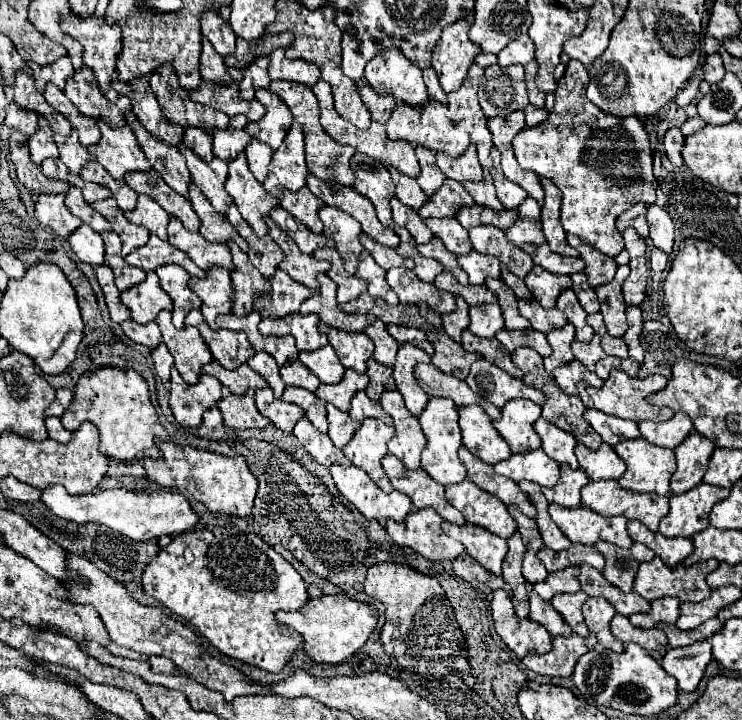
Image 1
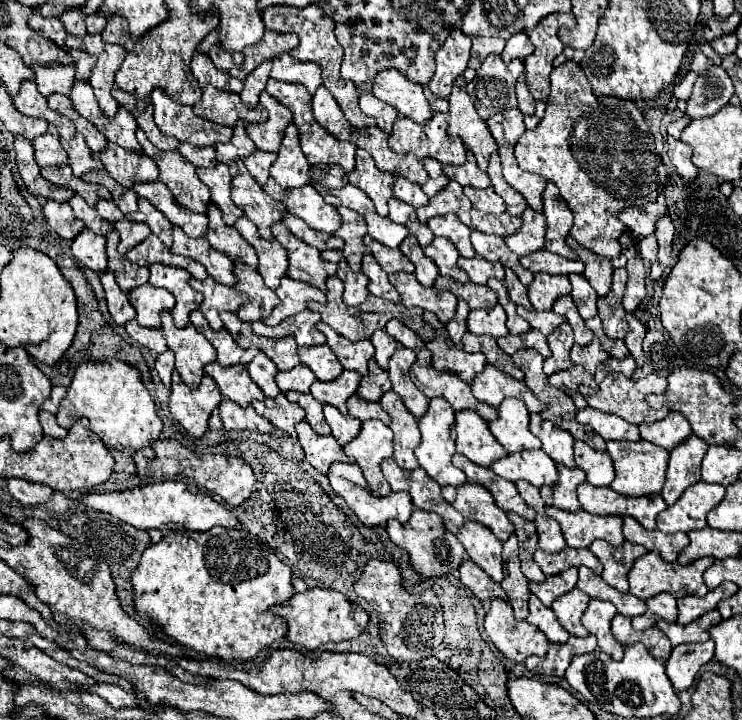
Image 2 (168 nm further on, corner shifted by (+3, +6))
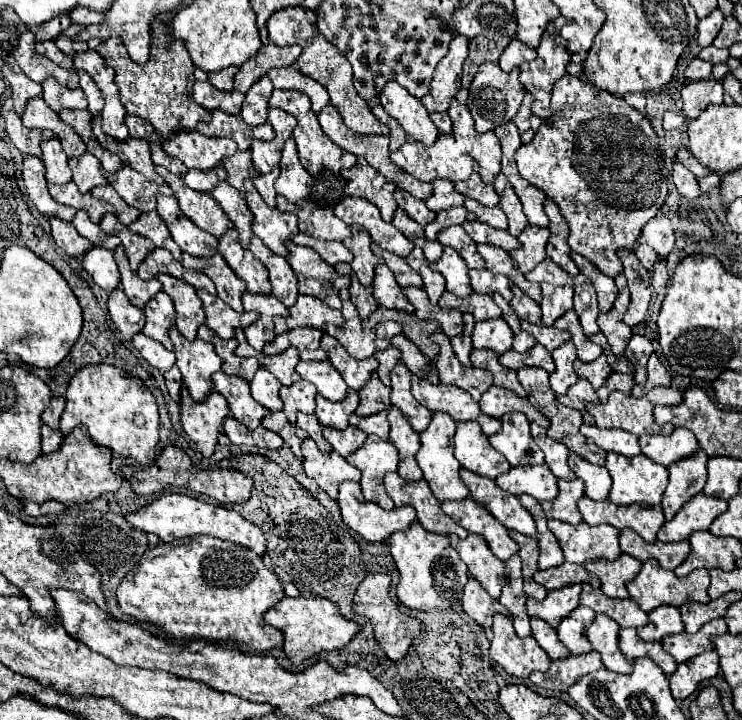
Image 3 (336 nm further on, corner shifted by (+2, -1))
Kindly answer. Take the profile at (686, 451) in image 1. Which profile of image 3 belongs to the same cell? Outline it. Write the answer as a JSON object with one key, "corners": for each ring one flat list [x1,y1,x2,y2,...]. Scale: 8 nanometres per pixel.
{"corners":[[697,449,695,455,669,465,669,485,661,501,667,521,675,517,683,503,703,491,707,481,707,459,705,451]]}

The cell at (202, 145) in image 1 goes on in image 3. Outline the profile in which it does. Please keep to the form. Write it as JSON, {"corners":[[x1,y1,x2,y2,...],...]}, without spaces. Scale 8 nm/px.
{"corners":[[221,165,213,167,213,171,187,171,183,181,185,185,189,185,191,189,197,189,197,191,203,191,203,193,209,193,219,181,223,181,227,177,225,169]]}

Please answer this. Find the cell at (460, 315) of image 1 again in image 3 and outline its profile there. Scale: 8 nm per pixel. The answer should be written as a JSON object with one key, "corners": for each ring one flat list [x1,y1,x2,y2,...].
{"corners":[[463,313,463,321,465,321,463,335,457,335,457,337,453,337,453,339,451,339,451,345,453,345,453,351,455,351,455,355,459,357,461,365,465,365,465,367,471,367,469,353,471,353,471,349,473,349,473,345,471,345,471,333,473,333,475,319,473,319,473,315,469,315,469,313]]}

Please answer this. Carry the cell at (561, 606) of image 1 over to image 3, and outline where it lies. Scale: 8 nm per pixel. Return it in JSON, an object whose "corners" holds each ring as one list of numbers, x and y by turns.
{"corners":[[577,607,573,609,557,627,557,635,563,641,563,645,571,651,571,655,581,655,591,651,591,643,585,637,585,631,589,623,593,621,595,611,589,611,589,607]]}

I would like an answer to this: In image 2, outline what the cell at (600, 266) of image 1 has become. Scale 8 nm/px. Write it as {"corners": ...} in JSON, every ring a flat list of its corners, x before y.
{"corners":[[568,236,566,242,568,242,568,246,570,246,572,250,578,252,580,260,584,262,584,266,586,266,584,278,592,284,592,288,594,288,600,296,606,296,606,294,610,292,610,286,612,286,612,272,614,272,610,260,604,260,602,256,596,256,594,252,584,250,584,248,582,248,580,244,576,244,576,240,572,240,570,236]]}

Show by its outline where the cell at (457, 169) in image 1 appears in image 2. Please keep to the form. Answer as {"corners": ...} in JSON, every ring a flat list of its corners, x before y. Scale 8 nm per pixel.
{"corners":[[468,150,468,160,462,166,444,166,444,172,450,180,456,180,460,186,474,186,474,188,488,188,490,178,486,172,480,172,474,154]]}

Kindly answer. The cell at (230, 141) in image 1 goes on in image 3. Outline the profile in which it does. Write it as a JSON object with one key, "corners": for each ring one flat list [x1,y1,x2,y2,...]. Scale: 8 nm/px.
{"corners":[[237,151,235,155,231,157,225,157,223,159,223,167,227,171,227,183,235,189,239,189,239,193,243,195,245,189,243,189,243,179,245,177,257,177,257,169,253,167,253,161,251,161,251,151]]}

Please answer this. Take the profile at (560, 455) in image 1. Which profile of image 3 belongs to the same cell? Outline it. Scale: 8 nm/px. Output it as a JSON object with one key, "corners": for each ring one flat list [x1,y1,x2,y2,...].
{"corners":[[531,423,531,435,533,435,535,443,541,447,541,451,545,453,545,463,549,465,553,475,571,481,575,477,575,473,567,465,569,449,563,443,557,443,557,441,549,439,545,429,541,425,537,425,537,423]]}

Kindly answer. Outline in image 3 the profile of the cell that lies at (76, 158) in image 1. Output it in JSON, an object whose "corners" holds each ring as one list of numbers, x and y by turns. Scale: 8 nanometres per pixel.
{"corners":[[85,153,77,159,69,159,69,167,73,171,73,181,81,193,87,193,97,185,105,185,105,177,101,175,101,163,97,163,95,155]]}

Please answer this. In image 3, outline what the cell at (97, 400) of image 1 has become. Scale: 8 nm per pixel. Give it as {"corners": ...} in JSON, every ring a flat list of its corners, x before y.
{"corners":[[87,365,75,373,65,395,65,411,61,415,59,431,71,433,77,425,85,425,97,445,109,447,113,453,131,457,143,467,155,459,155,445,159,441,159,411,155,397,137,377,113,365]]}

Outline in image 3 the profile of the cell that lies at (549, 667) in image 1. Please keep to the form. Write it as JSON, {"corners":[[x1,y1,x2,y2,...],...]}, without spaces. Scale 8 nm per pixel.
{"corners":[[589,651,585,655,569,655,565,659,559,661,551,661,549,671,541,673,541,671,533,671,533,675,529,675,529,679,545,689,555,689,555,691,567,691,577,677,587,675,595,669,601,669,601,655,597,655,597,651]]}

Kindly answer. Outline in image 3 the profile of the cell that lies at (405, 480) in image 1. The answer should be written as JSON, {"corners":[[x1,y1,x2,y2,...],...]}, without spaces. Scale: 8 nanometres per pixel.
{"corners":[[387,473,383,483,385,483,385,489,391,495,395,507,411,505,417,511,419,523,427,531,443,533,443,535,455,533,461,539,469,535,463,527,453,523,453,519,449,519,449,515,445,515,441,511,441,503,435,499,435,495,431,493,431,489,425,483,425,479,405,481,405,479,399,477,399,473]]}

